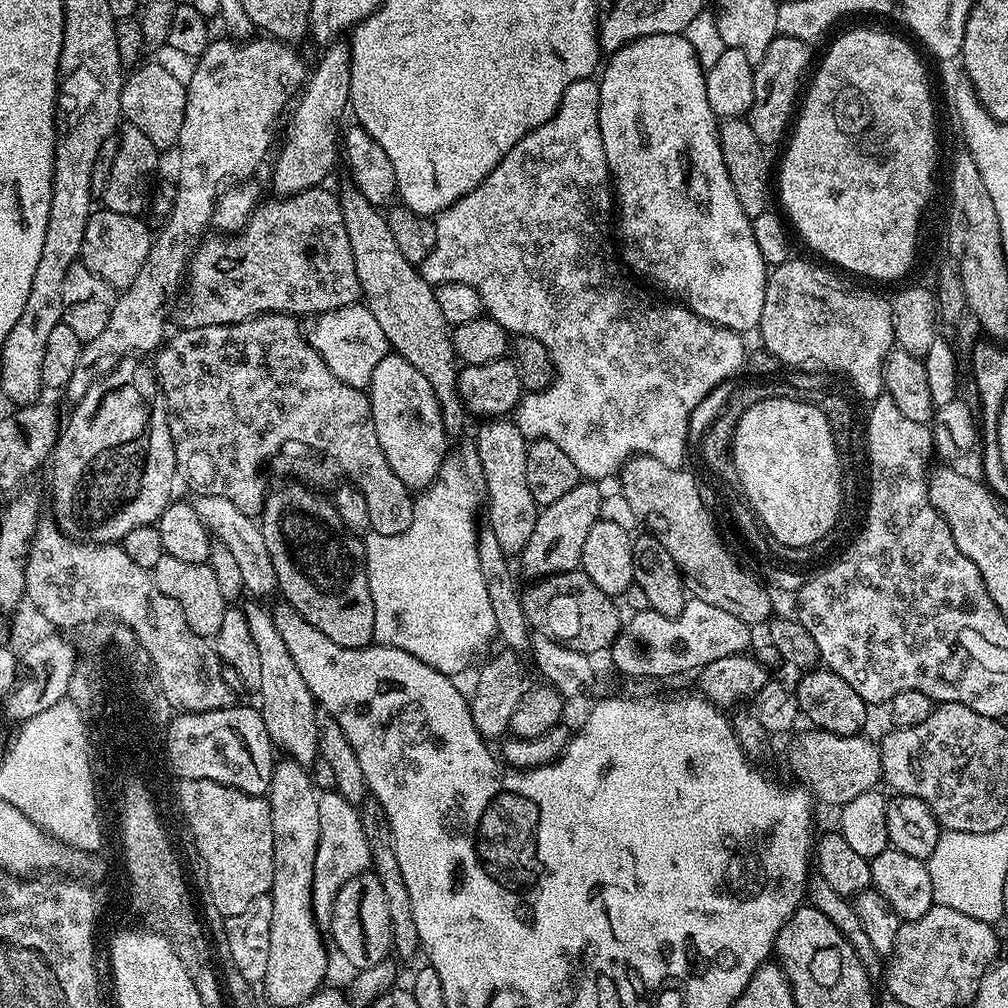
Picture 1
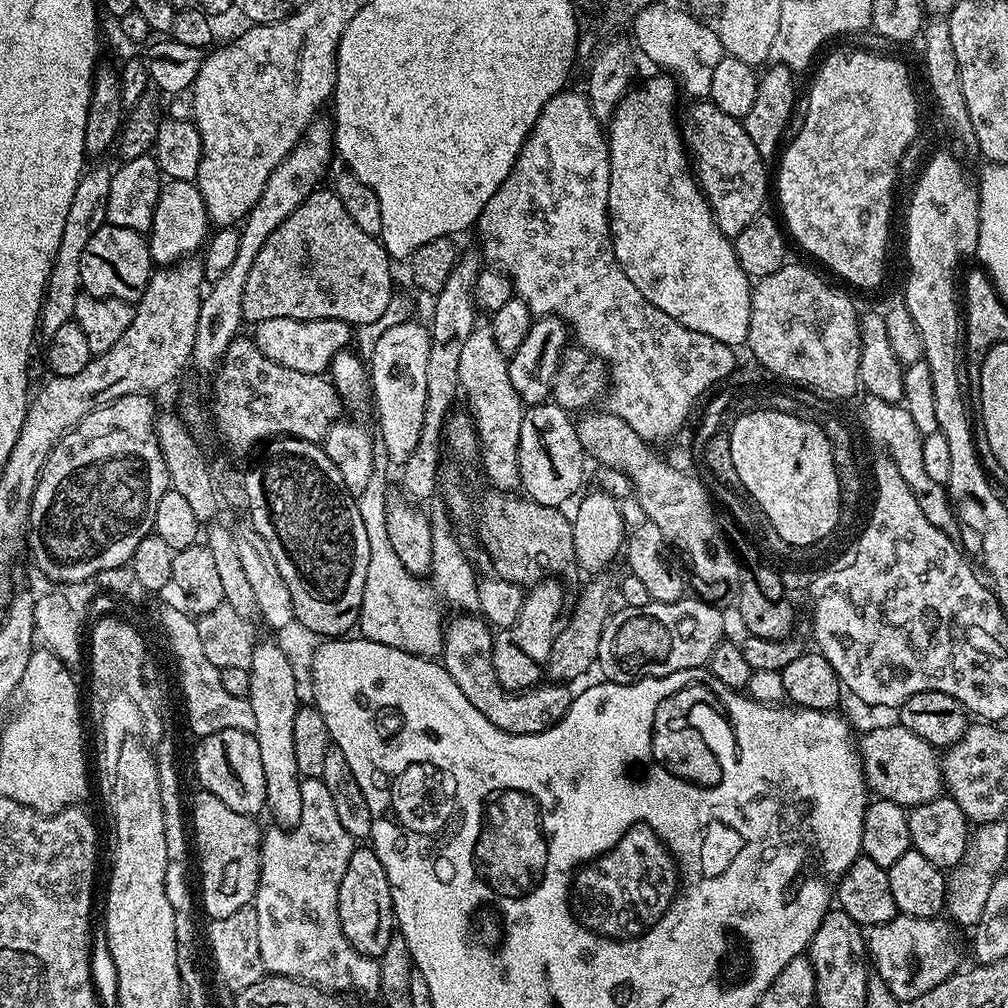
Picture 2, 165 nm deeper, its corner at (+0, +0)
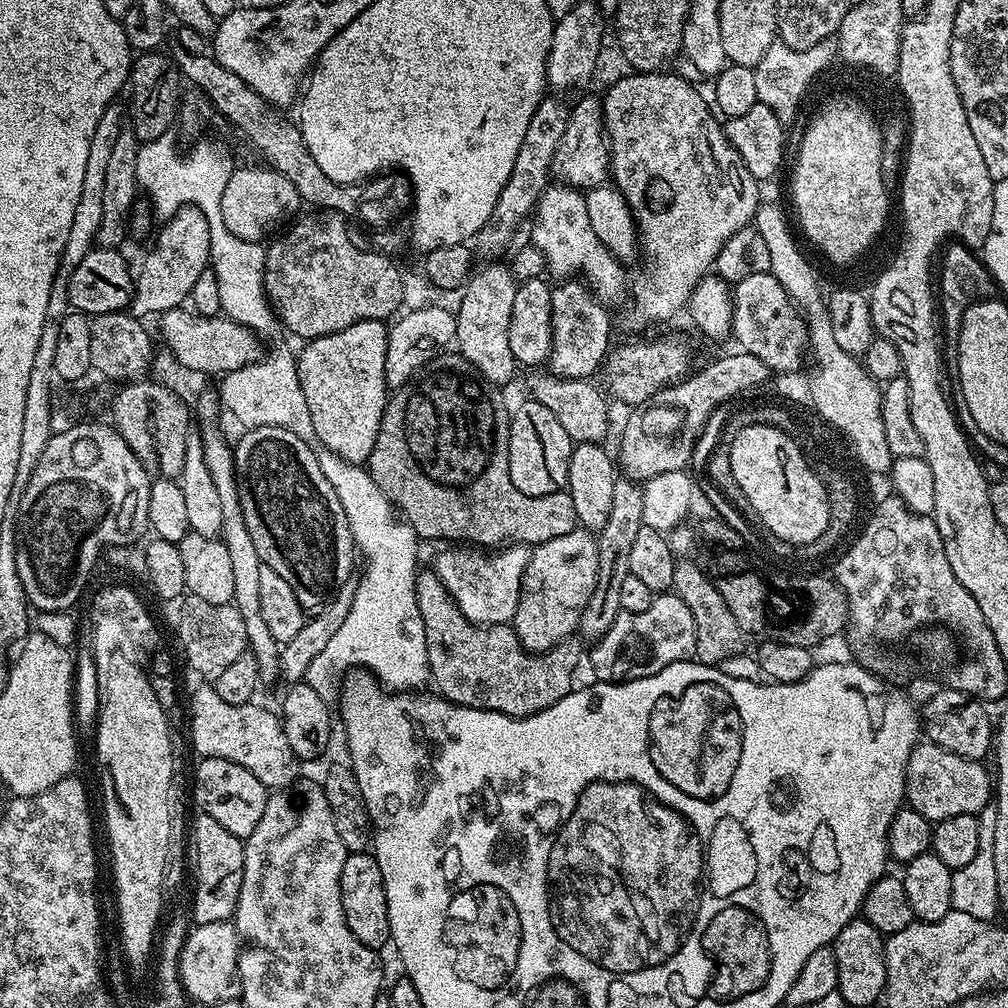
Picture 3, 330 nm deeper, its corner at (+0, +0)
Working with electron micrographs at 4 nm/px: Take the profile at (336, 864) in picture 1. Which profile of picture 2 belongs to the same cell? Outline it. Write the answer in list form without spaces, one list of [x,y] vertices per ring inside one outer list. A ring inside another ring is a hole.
[[[301,779],[300,789],[302,818],[287,830],[272,826],[269,832],[267,829],[263,833],[260,841],[260,877],[254,907],[258,914],[258,947],[262,949],[265,973],[304,980],[337,994],[379,993],[379,963],[373,957],[354,950],[338,918],[338,886],[342,886],[342,874],[346,874],[346,862],[350,862],[353,838],[346,834],[342,822],[338,822],[334,801],[330,799],[330,790],[326,790],[323,780]]]

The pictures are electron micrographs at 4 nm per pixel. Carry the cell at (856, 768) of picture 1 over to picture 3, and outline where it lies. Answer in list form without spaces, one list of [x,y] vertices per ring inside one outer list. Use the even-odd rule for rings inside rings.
[[[931,742],[917,743],[913,748],[906,774],[904,775],[904,794],[907,807],[913,808],[927,820],[933,822],[946,818],[958,818],[958,814],[976,816],[994,796],[994,780],[983,768],[979,760],[967,760],[940,748]]]

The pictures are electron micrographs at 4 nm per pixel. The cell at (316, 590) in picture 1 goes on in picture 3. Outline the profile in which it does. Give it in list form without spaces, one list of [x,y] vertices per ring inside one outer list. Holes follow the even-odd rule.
[[[278,426],[250,428],[243,434],[245,436],[240,441],[235,441],[234,444],[236,485],[240,487],[242,514],[246,518],[246,530],[250,530],[250,539],[254,542],[254,550],[258,550],[258,558],[263,567],[274,570],[274,574],[278,574],[278,578],[286,578],[290,590],[294,590],[294,594],[301,606],[306,610],[319,610],[334,599],[340,587],[353,575],[352,552],[354,556],[354,545],[352,531],[346,518],[346,510],[342,510],[342,502],[338,502],[338,494],[334,494],[334,486],[330,486],[330,482],[326,482],[326,474],[322,474],[322,466],[318,466],[318,458],[313,445],[302,442],[302,438],[298,438],[298,434],[294,434],[290,429],[279,428]]]

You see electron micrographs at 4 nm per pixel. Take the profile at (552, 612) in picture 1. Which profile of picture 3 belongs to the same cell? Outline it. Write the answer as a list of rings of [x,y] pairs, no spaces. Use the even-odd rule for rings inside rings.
[[[440,354],[435,358],[428,361],[426,367],[413,379],[411,382],[404,385],[403,388],[395,389],[389,395],[388,404],[384,408],[384,417],[382,418],[382,422],[380,423],[380,429],[378,430],[378,438],[374,442],[374,450],[370,454],[370,458],[366,462],[366,467],[368,469],[369,474],[374,478],[374,482],[379,486],[380,489],[388,496],[388,499],[391,501],[393,505],[397,509],[401,508],[404,513],[402,513],[403,519],[411,526],[413,530],[415,530],[417,537],[420,540],[434,540],[437,542],[443,542],[443,540],[448,540],[444,542],[467,542],[472,546],[483,546],[488,550],[496,550],[501,546],[535,546],[541,544],[542,542],[550,542],[550,538],[558,538],[562,534],[570,534],[573,530],[577,528],[576,515],[574,514],[574,502],[570,498],[570,494],[568,491],[563,492],[555,492],[554,494],[546,494],[545,496],[531,496],[530,494],[522,494],[522,490],[518,490],[518,486],[514,486],[514,482],[510,482],[510,458],[508,457],[508,433],[502,427],[502,424],[499,424],[496,421],[496,404],[494,401],[488,397],[488,392],[485,385],[482,383],[482,377],[477,372],[475,366],[473,366],[467,358],[462,356],[461,354],[454,354],[454,356],[444,356],[448,354]]]

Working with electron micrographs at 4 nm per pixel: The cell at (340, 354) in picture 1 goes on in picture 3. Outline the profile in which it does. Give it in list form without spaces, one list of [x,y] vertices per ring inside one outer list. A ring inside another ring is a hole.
[[[177,307],[160,313],[158,321],[165,346],[176,355],[176,360],[182,367],[189,368],[192,372],[227,374],[244,367],[245,364],[255,364],[261,359],[261,337],[252,329],[228,319],[223,314],[199,316],[197,312]]]

